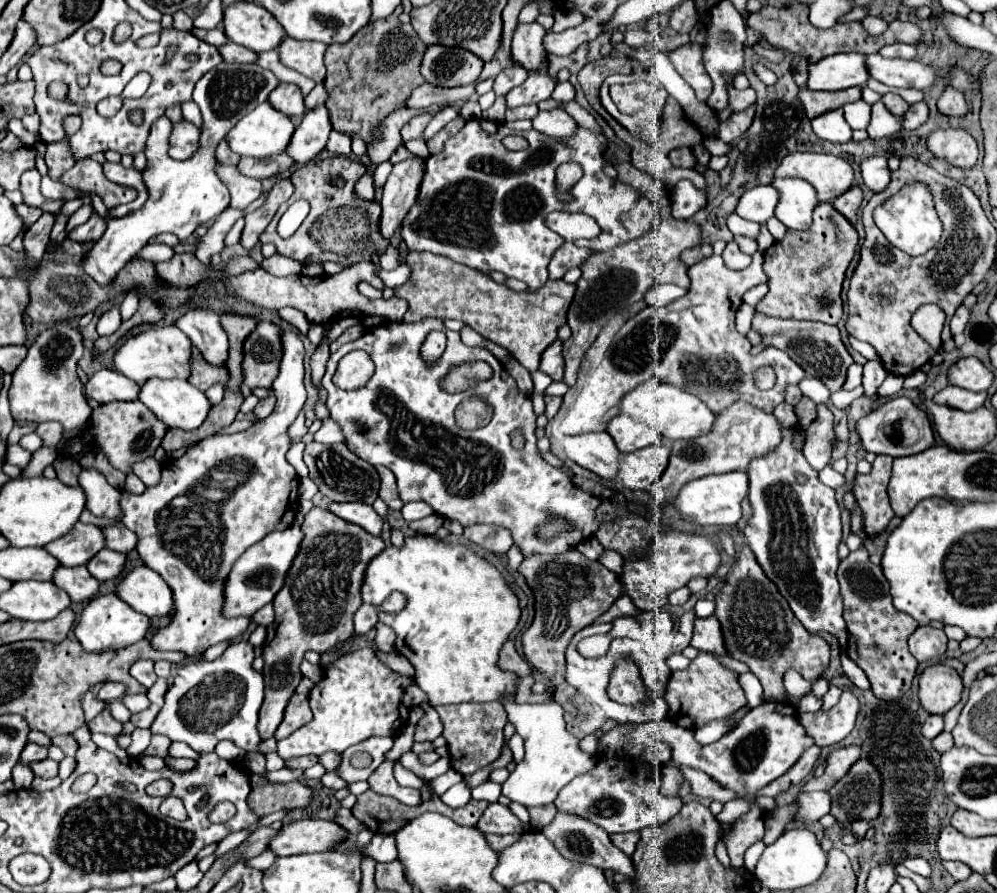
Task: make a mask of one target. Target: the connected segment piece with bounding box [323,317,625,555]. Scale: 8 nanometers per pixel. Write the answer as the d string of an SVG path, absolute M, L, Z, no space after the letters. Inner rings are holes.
M427 317L427 321L417 321L415 325L385 323L375 329L367 329L361 339L343 345L329 357L323 385L329 391L327 409L341 425L343 435L347 437L347 447L371 465L387 465L397 477L399 495L405 503L425 501L435 509L435 513L461 521L463 527L473 523L503 525L513 533L523 555L565 553L579 541L595 535L603 521L625 515L623 507L575 487L567 473L551 467L541 457L537 449L537 427L531 399L517 389L515 379L487 349L463 345L459 333L445 329L443 321L437 317ZM433 329L447 335L447 349L441 359L429 367L421 361L419 347L425 341L425 335ZM353 349L367 351L377 369L369 383L361 389L341 391L333 385L331 377L341 357ZM471 361L489 361L493 367L493 377L475 387L475 397L493 409L493 417L485 427L465 431L455 425L455 409L469 391L447 393L441 389L441 379L453 367ZM515 429L521 429L525 435L525 447L521 451L503 447L511 445L511 431ZM549 515L577 517L577 521L567 533L553 539L539 539L537 527L543 525Z

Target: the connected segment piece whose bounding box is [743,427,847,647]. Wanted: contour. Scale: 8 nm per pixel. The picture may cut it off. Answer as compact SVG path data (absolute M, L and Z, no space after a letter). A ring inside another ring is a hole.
M783 429L783 441L775 453L755 457L749 475L749 503L753 515L747 521L743 535L765 575L777 585L787 599L795 617L809 633L827 631L836 635L843 647L847 630L843 617L843 599L839 593L837 545L841 541L841 517L835 501L835 491L823 485L817 471L807 463L803 451L793 445L795 431ZM795 475L807 475L807 483L799 485Z

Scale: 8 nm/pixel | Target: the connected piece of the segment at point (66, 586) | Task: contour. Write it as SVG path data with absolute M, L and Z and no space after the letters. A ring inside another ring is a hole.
M85 565L59 567L55 571L53 583L59 585L63 591L67 591L73 603L85 603L85 601L93 599L101 585L95 577L91 577L91 573L87 571Z

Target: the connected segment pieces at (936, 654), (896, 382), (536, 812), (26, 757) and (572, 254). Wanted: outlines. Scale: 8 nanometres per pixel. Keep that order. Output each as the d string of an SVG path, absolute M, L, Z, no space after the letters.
M925 625L925 627L917 627L917 631L909 637L909 649L919 663L931 663L945 655L947 641L949 639L943 633L943 629L933 629Z
M887 375L887 379L881 383L881 387L877 389L879 397L891 397L897 395L903 387L903 377L901 375Z
M553 803L546 807L538 806L527 809L531 818L530 825L533 827L544 827L548 825L557 813L557 808Z
M27 743L25 745L25 749L21 753L21 765L27 767L27 765L31 765L35 761L43 761L43 759L47 759L47 749L45 747L41 747L37 743Z
M565 243L563 247L559 247L549 263L549 279L561 279L569 269L573 267L581 267L583 261L587 257L591 257L591 253L595 251L589 251L589 249L579 249L575 247L573 243Z

